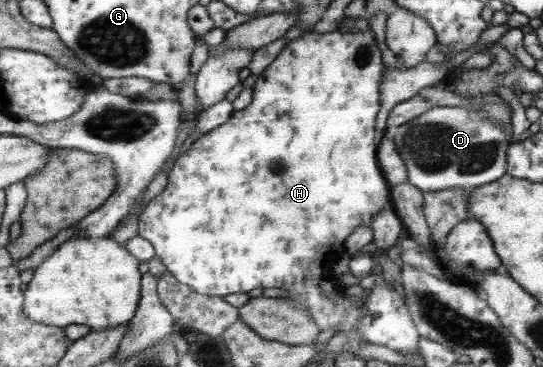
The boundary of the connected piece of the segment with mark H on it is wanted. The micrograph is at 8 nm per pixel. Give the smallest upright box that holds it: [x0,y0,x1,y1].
[136,28,389,347]

